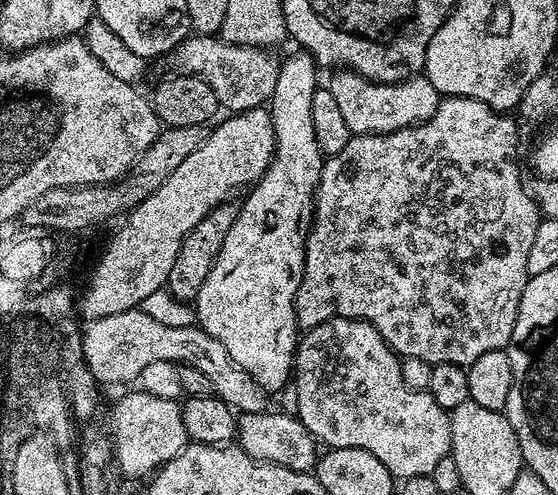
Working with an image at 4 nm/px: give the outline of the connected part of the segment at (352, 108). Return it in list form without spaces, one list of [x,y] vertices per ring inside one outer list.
[[[335,71],[329,82],[333,99],[337,102],[353,135],[365,133],[392,133],[420,121],[428,121],[437,111],[441,100],[440,93],[429,83],[425,75],[406,77],[398,85],[383,85],[379,81],[370,81],[360,73],[350,71]]]

